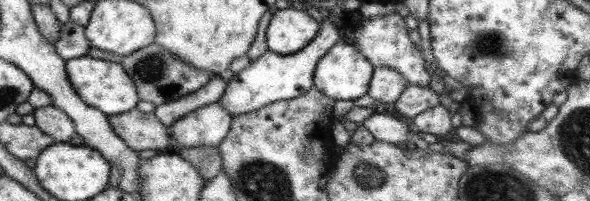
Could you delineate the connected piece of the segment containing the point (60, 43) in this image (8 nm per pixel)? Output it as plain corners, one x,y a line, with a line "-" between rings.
70,20
59,25
56,39
51,44
56,55
64,62
74,57
86,56
90,48
88,40
84,37
84,28

